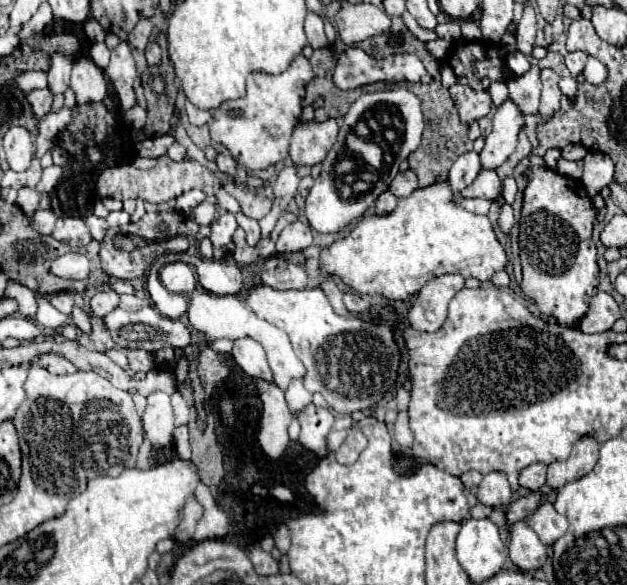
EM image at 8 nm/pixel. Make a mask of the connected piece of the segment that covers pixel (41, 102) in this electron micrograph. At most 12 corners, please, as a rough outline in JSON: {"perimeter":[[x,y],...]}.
{"perimeter":[[49,89],[27,93],[35,117],[49,113],[54,96]]}

